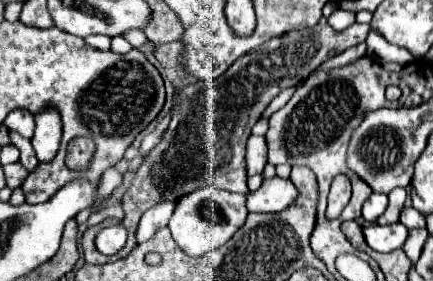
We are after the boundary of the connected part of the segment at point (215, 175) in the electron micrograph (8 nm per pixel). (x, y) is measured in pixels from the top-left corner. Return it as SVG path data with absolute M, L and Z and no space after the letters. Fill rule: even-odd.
M316 24L314 28L292 30L278 38L264 42L260 48L240 56L216 82L198 80L184 88L178 96L178 102L172 112L170 126L164 130L160 144L150 152L148 162L138 170L132 188L122 200L124 218L108 218L96 226L90 226L82 236L84 260L88 264L116 262L124 258L136 246L136 224L140 216L158 202L178 200L202 186L208 186L210 180L216 188L230 192L248 192L248 172L246 172L246 142L250 138L252 126L260 120L268 104L288 86L306 78L314 72L324 60L344 52L350 46L356 46L366 40L370 32L368 24L352 24L350 28L336 32L328 24ZM120 224L128 230L126 246L106 256L96 250L94 238L100 230Z

